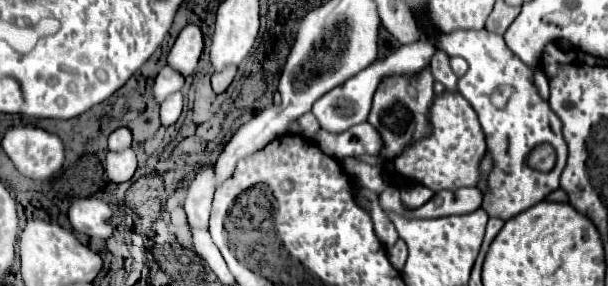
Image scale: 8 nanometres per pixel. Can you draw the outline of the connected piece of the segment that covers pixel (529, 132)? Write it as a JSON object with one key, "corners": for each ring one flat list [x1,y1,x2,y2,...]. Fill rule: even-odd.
{"corners":[[454,30,450,34,436,36,436,46,448,56,462,56,470,66,458,80,458,90,478,114,480,126,486,134,488,152,494,160,488,176,490,190,484,192,482,208,490,216,494,208,498,218,508,220,538,204,560,186,560,174,568,156,560,120,550,110,548,102,540,100,532,84,532,70,516,54,512,54,502,36,488,30],[540,144,550,144,556,150,556,166,550,172,538,172,526,162,528,154]]}

